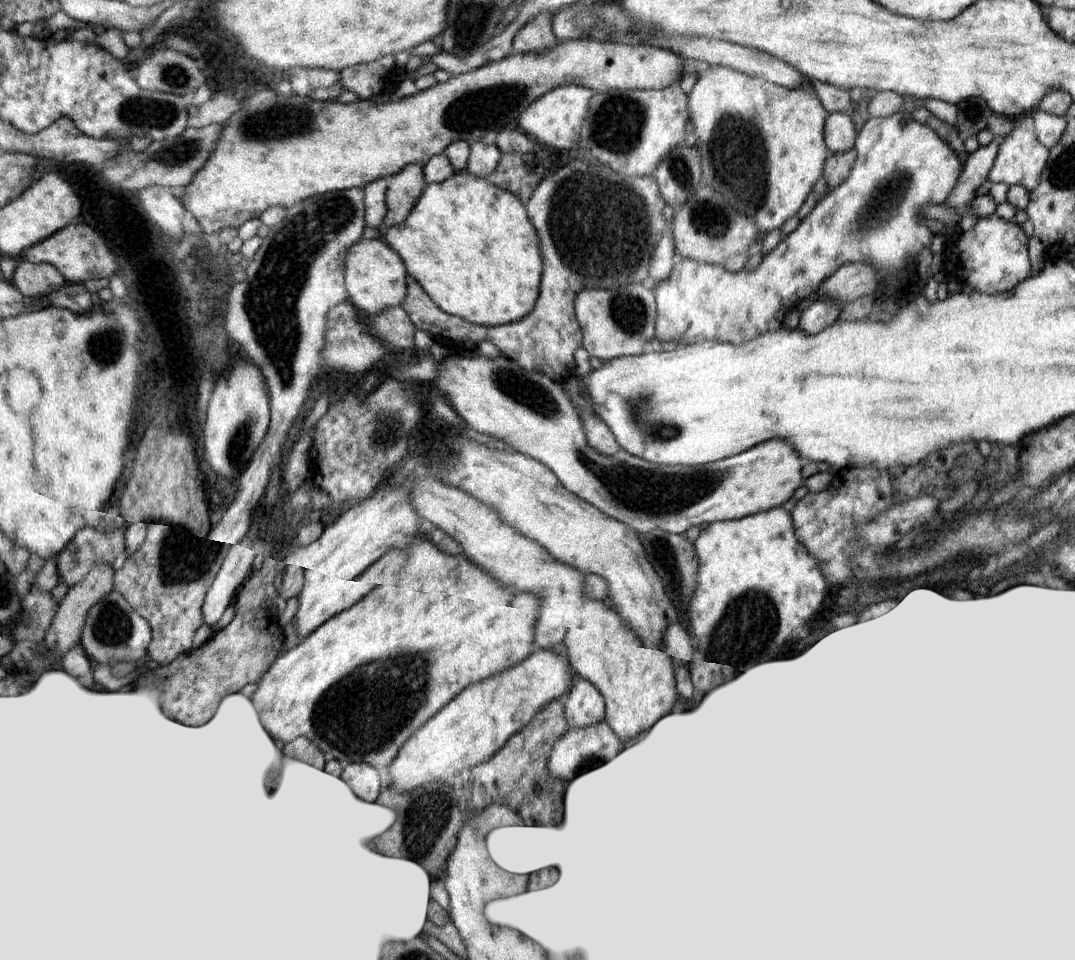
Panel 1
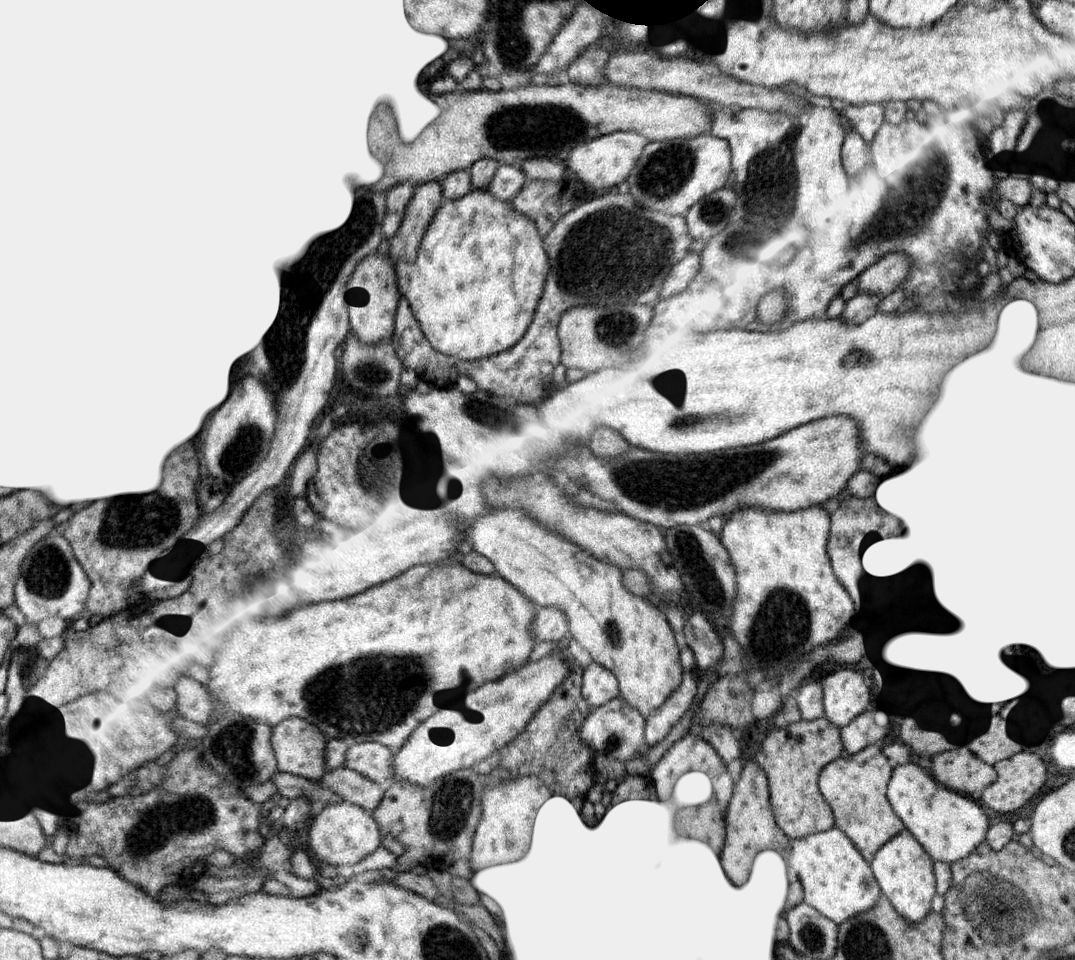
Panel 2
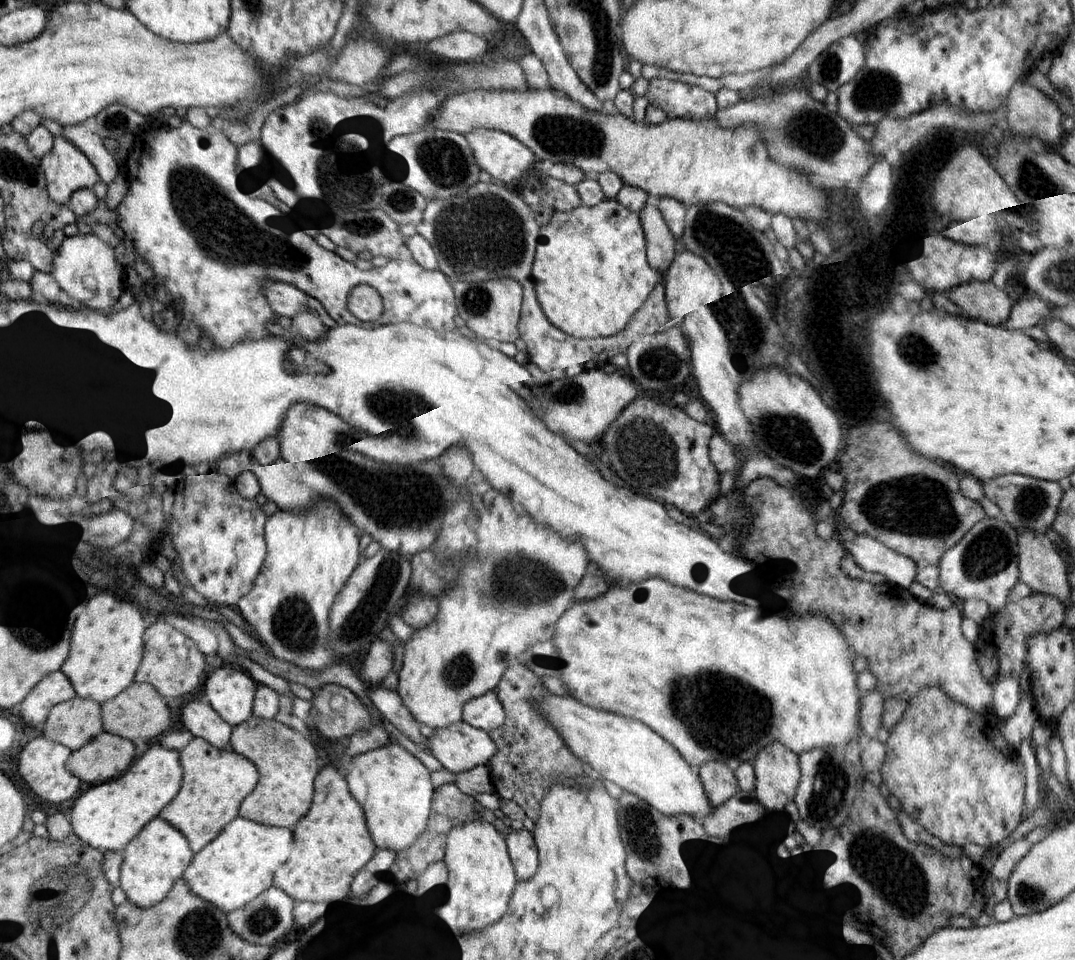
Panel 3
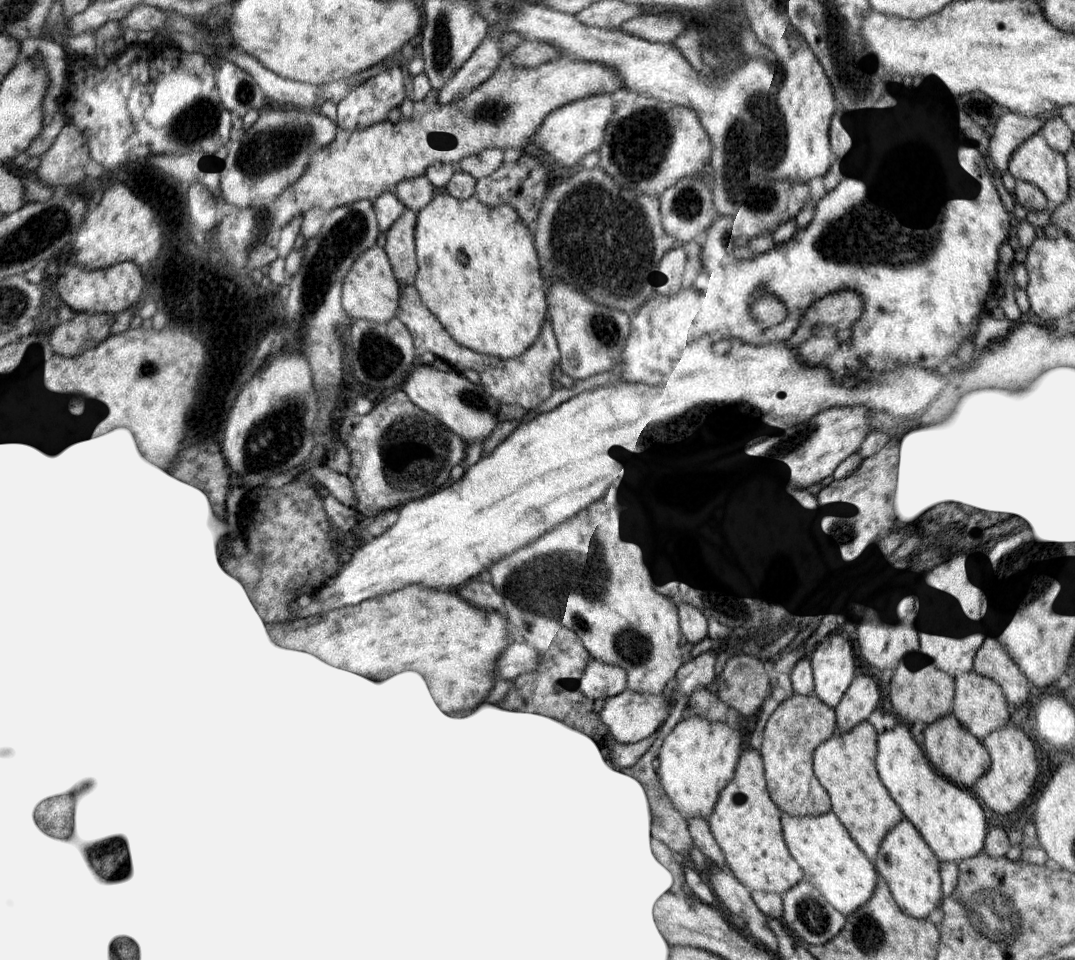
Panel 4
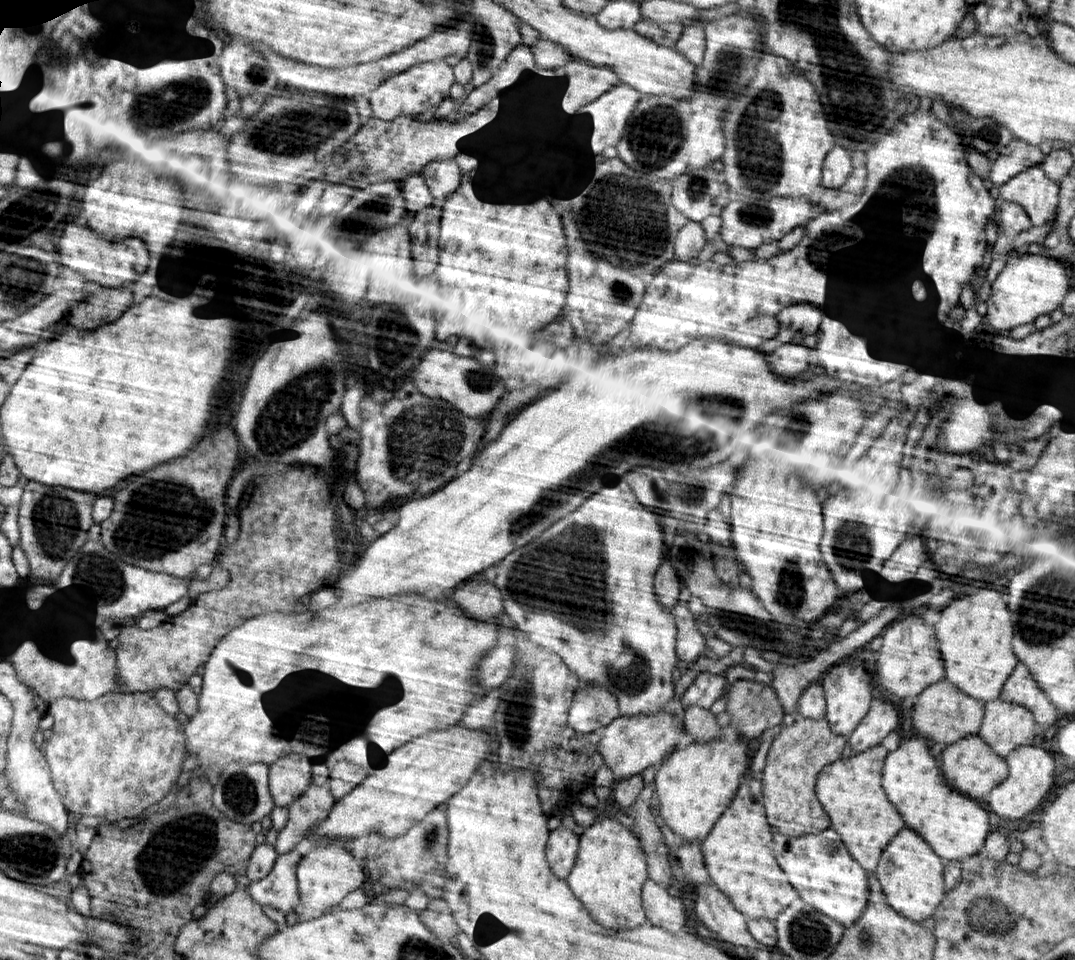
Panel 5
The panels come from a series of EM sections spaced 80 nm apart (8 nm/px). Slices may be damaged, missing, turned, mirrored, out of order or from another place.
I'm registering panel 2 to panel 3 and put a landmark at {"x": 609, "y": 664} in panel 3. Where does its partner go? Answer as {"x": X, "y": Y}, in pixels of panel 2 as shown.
{"x": 474, "y": 644}

